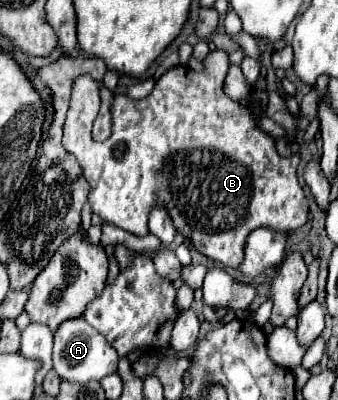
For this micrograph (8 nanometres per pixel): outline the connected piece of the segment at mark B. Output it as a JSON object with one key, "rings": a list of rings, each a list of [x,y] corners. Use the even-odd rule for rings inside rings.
{"rings":[[[212,51],[204,65],[206,69],[200,73],[190,71],[190,79],[186,67],[182,65],[168,69],[156,81],[152,93],[140,101],[116,95],[110,107],[112,135],[104,143],[96,143],[92,139],[92,121],[98,115],[100,105],[98,85],[88,75],[76,77],[76,83],[72,83],[74,99],[70,99],[62,143],[72,155],[76,155],[84,177],[90,183],[88,203],[92,213],[124,231],[146,235],[152,207],[164,207],[172,217],[176,231],[188,237],[196,251],[222,263],[226,269],[236,269],[244,259],[244,241],[254,229],[270,227],[294,233],[306,223],[308,201],[296,177],[300,157],[280,157],[274,139],[258,125],[260,113],[250,105],[232,101],[224,95],[224,55],[214,55]]]}

